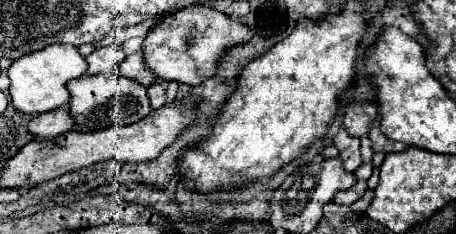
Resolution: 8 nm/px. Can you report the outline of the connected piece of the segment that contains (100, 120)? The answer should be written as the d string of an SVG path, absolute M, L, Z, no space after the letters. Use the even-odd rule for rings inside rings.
M119 69L99 75L83 75L79 79L69 81L67 87L71 93L69 111L75 117L75 129L95 131L111 125L131 125L151 113L147 89L141 83L121 75Z

